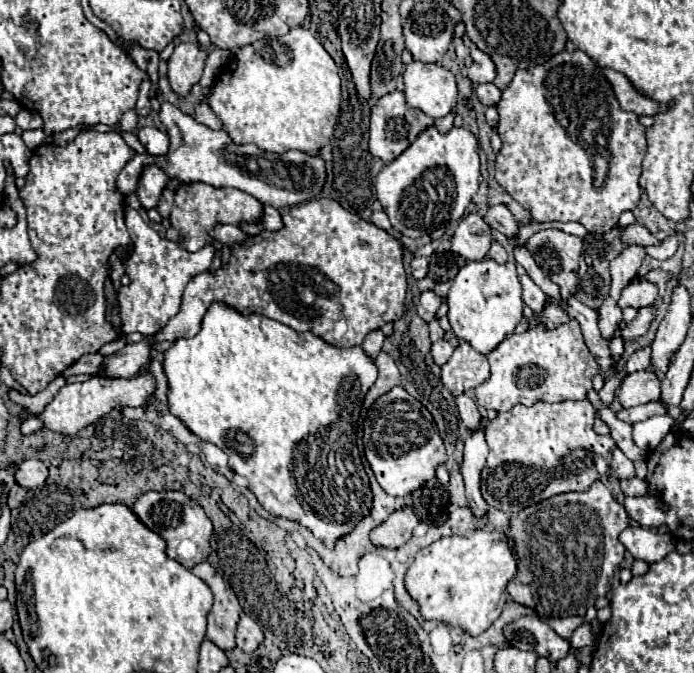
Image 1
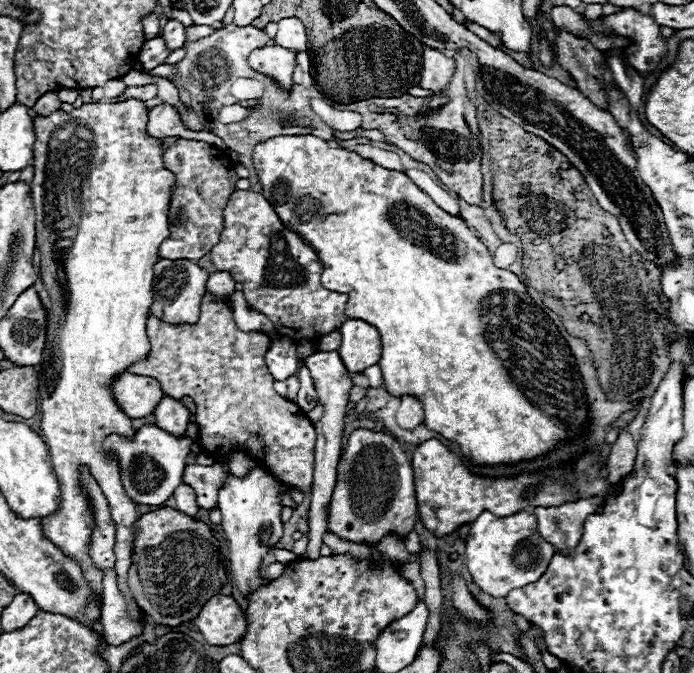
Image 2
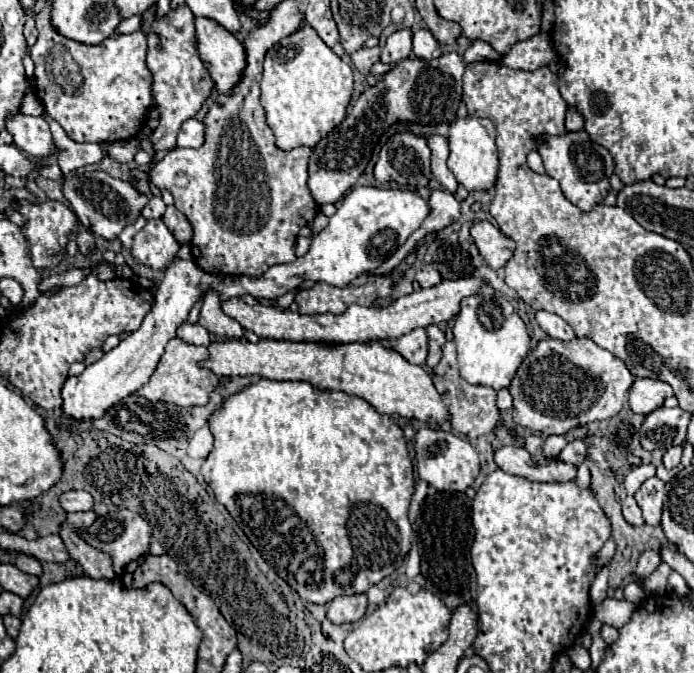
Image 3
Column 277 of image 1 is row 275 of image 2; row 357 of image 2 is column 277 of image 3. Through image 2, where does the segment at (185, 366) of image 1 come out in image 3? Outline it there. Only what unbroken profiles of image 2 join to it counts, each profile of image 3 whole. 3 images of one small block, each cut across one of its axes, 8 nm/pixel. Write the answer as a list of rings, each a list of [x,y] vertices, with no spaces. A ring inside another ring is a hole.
[[[260,378],[258,382],[246,386],[244,390],[228,396],[224,406],[210,416],[210,432],[214,436],[214,448],[202,466],[202,476],[212,488],[216,500],[226,506],[230,516],[238,522],[246,538],[256,546],[262,558],[284,578],[306,602],[326,604],[340,594],[360,594],[366,592],[372,584],[380,582],[384,576],[392,574],[404,560],[410,550],[412,526],[408,522],[408,504],[414,490],[412,464],[408,460],[408,450],[404,442],[402,428],[392,422],[388,414],[378,414],[362,398],[348,396],[344,392],[320,392],[308,382],[276,382]]]

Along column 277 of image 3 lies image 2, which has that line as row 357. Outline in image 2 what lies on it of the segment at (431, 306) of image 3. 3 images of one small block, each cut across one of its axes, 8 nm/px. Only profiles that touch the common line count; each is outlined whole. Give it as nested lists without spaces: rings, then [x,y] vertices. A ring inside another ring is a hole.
[[[314,352],[304,360],[306,368],[312,374],[314,388],[318,392],[318,402],[324,404],[324,416],[320,422],[314,424],[316,430],[316,462],[314,462],[314,482],[312,482],[312,494],[310,494],[310,514],[308,514],[308,524],[310,524],[310,544],[306,550],[306,558],[320,558],[320,546],[322,546],[322,534],[328,528],[328,508],[332,500],[332,492],[336,486],[336,470],[338,462],[342,456],[342,432],[344,432],[344,414],[346,414],[346,404],[350,398],[350,388],[352,388],[352,376],[346,370],[344,362],[340,360],[338,352]]]

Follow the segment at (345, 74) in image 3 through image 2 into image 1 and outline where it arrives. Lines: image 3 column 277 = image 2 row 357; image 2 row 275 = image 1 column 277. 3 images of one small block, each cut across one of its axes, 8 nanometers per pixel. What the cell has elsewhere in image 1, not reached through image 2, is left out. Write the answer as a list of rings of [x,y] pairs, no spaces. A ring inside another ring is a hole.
[[[302,26],[284,36],[262,38],[238,50],[214,82],[208,106],[220,118],[234,144],[256,144],[260,150],[316,152],[332,136],[340,116],[340,76],[334,60],[314,34]]]

